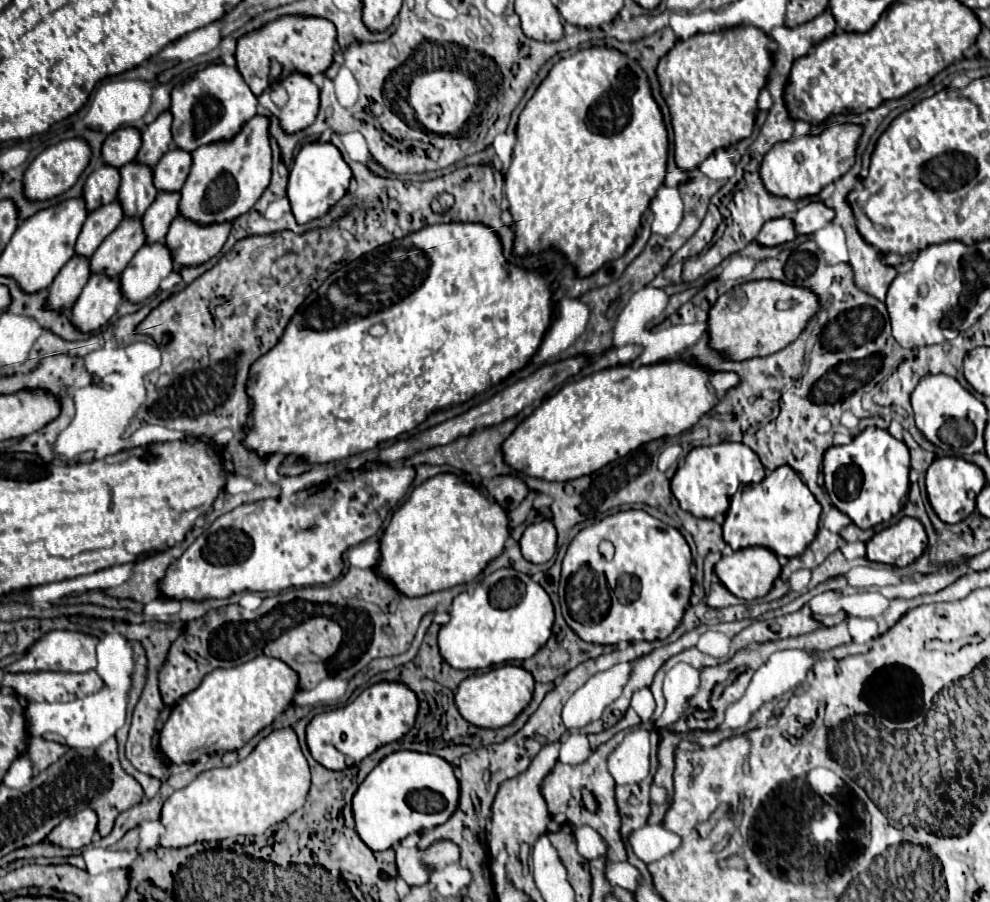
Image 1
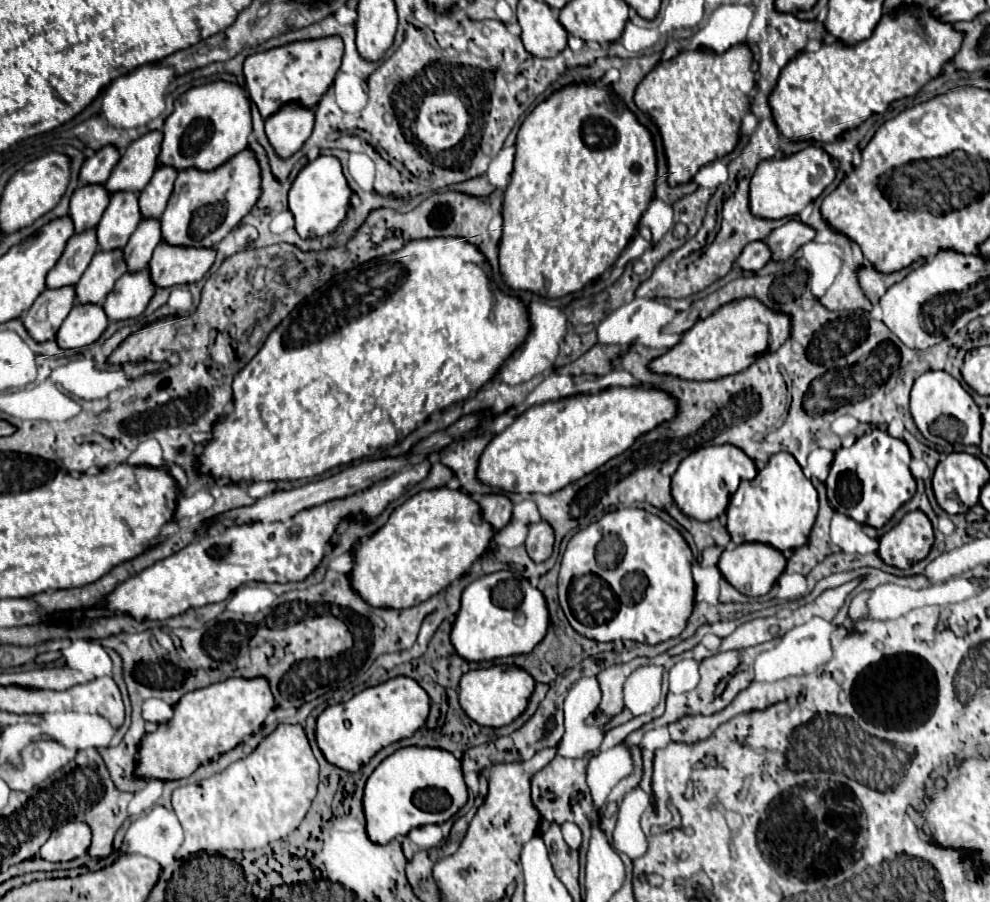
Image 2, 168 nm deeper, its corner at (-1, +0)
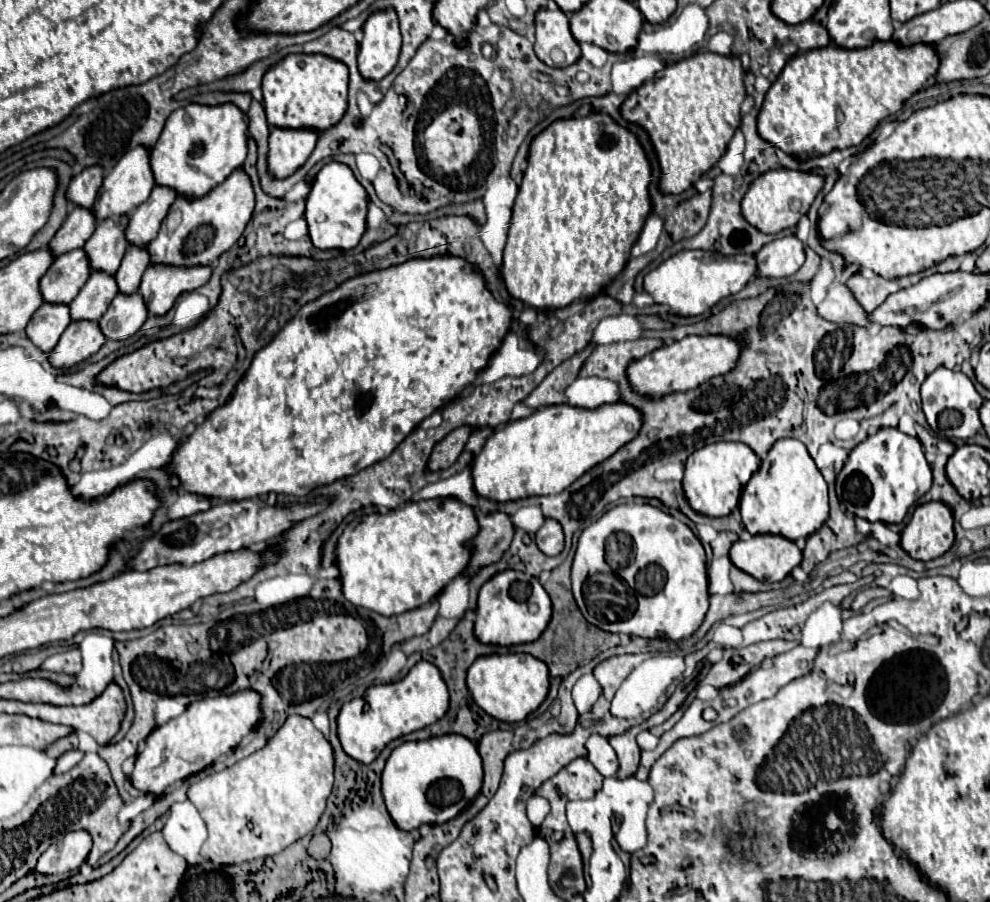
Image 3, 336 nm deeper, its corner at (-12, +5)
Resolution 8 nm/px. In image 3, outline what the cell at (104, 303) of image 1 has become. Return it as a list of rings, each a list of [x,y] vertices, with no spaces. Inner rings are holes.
[[[72,321],[50,353],[54,367],[72,367],[94,355],[106,343],[98,321]]]

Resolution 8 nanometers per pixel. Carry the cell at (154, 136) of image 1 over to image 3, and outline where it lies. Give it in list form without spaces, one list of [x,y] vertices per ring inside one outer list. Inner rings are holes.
[[[138,145],[134,149],[130,149],[114,167],[112,171],[104,177],[104,183],[98,191],[96,203],[92,207],[92,211],[96,213],[96,217],[100,221],[108,219],[108,217],[116,217],[116,215],[130,215],[140,203],[144,203],[150,195],[150,191],[154,189],[156,181],[154,181],[154,173],[152,173],[152,165],[150,165],[150,149],[144,145]]]

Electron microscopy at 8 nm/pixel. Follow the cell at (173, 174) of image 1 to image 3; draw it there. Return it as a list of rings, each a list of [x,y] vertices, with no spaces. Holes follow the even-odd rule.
[[[162,185],[154,187],[150,197],[130,215],[128,241],[132,245],[150,243],[156,237],[162,219],[168,215],[168,209],[174,203],[174,199],[176,191],[172,187],[162,187]]]

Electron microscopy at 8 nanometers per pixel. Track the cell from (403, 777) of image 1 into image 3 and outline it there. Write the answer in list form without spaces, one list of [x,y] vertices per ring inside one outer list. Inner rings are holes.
[[[442,735],[426,741],[406,741],[392,751],[382,773],[382,797],[386,809],[402,831],[424,823],[454,819],[482,789],[482,759],[476,745],[462,735]]]

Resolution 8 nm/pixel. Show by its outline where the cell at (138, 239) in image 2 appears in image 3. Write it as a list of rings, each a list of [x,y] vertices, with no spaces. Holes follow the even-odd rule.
[[[132,245],[128,247],[120,269],[116,271],[116,283],[118,289],[124,293],[132,293],[140,287],[140,279],[146,271],[146,267],[150,265],[150,253],[148,253],[148,245],[146,247],[138,247]]]

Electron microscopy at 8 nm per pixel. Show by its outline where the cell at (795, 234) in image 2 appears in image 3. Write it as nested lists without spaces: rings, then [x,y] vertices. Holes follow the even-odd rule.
[[[786,235],[770,241],[756,253],[758,275],[788,277],[804,263],[804,243],[796,235]]]

